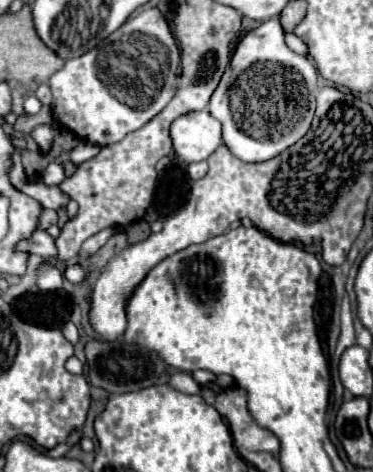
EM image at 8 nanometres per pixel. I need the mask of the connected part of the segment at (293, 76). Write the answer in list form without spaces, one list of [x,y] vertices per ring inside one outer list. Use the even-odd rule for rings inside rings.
[[[273,17],[241,37],[219,87],[211,95],[209,113],[221,121],[223,143],[235,157],[247,163],[267,161],[307,133],[315,113],[315,91],[315,65],[285,45],[279,17]]]

